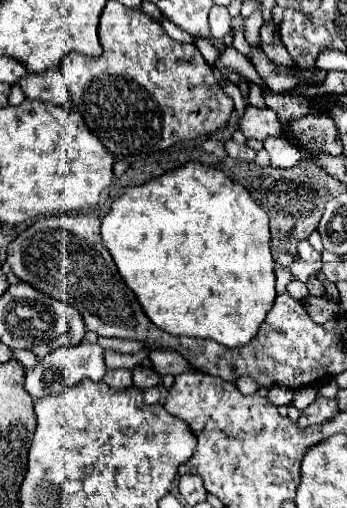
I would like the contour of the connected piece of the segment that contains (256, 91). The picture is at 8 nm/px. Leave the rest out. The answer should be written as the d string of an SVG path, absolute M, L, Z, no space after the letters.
M248 82L248 85L249 85L248 94L249 105L258 108L266 108L262 88L251 82Z

